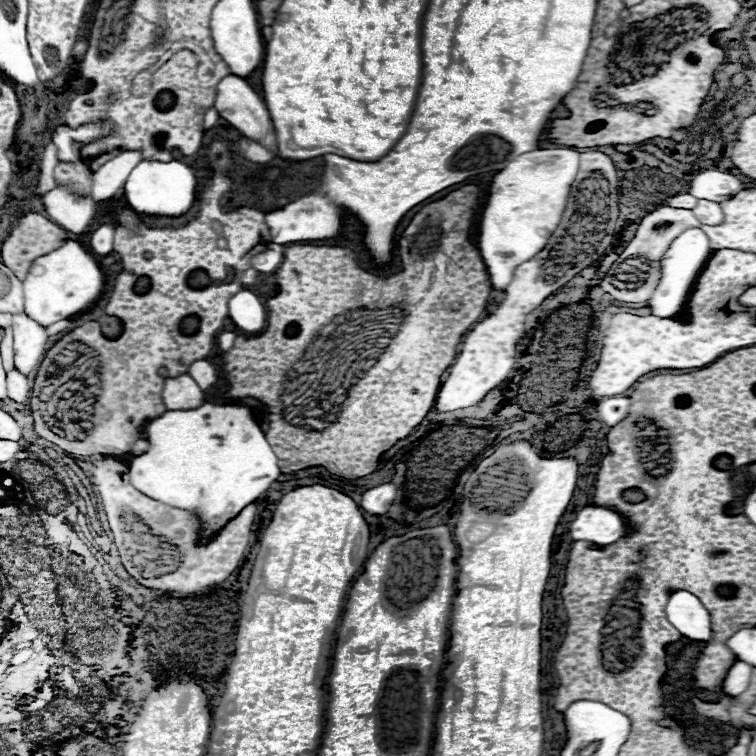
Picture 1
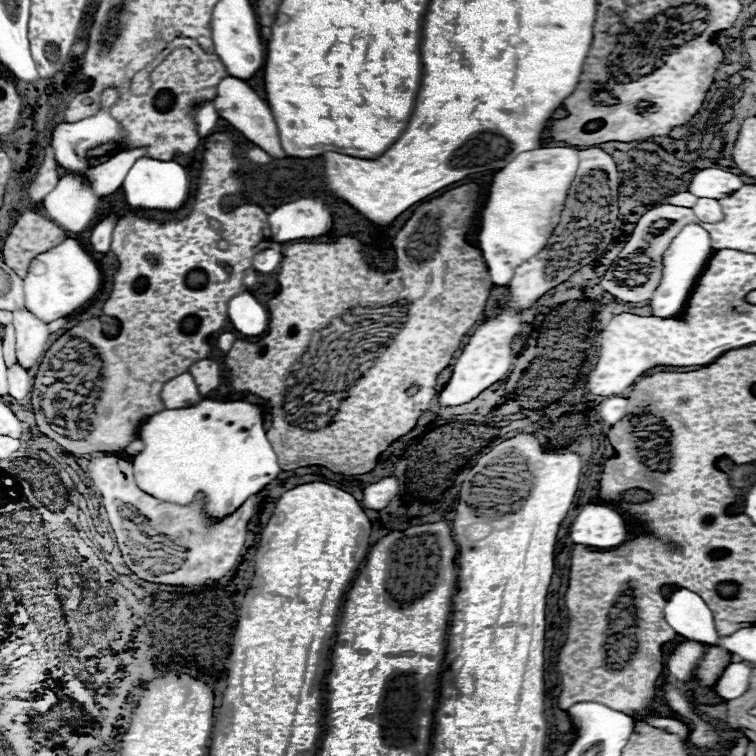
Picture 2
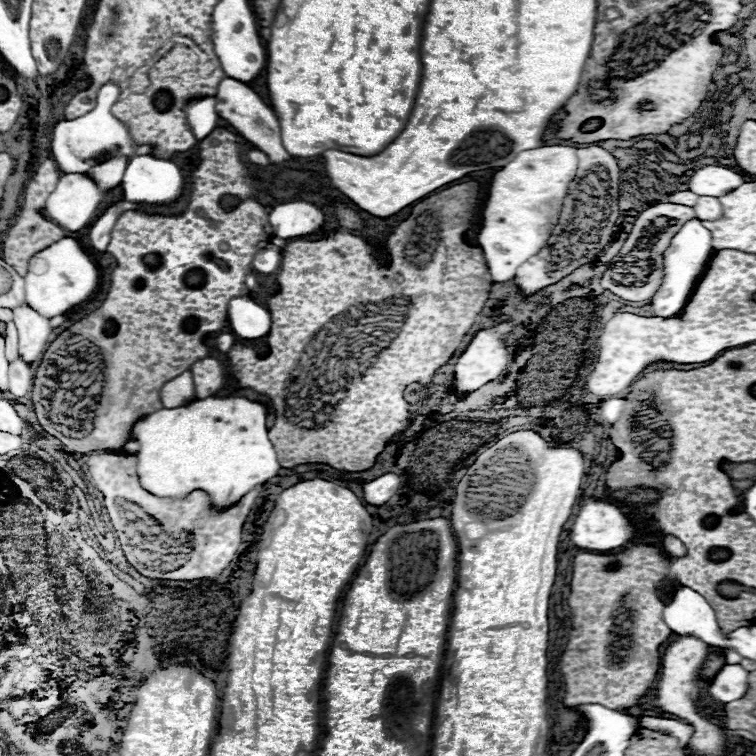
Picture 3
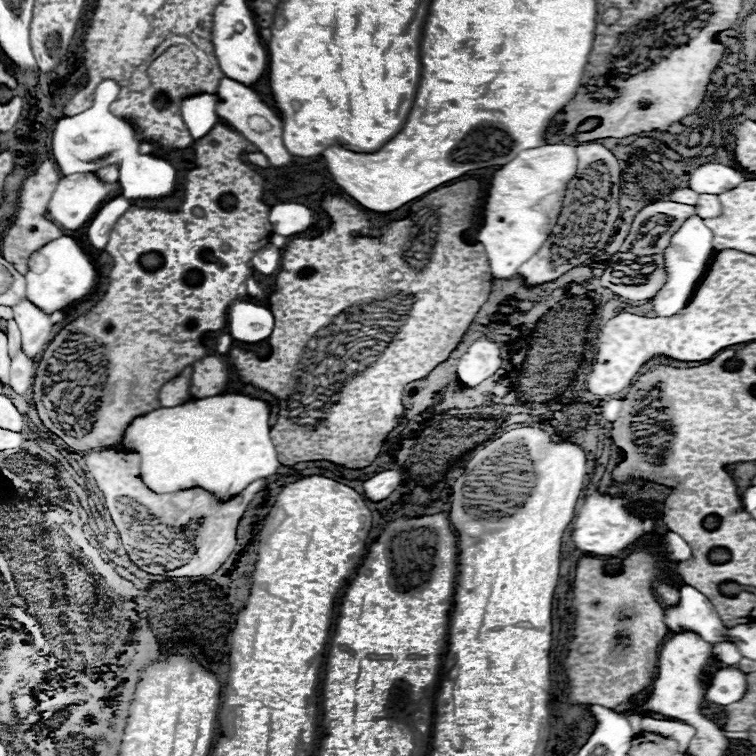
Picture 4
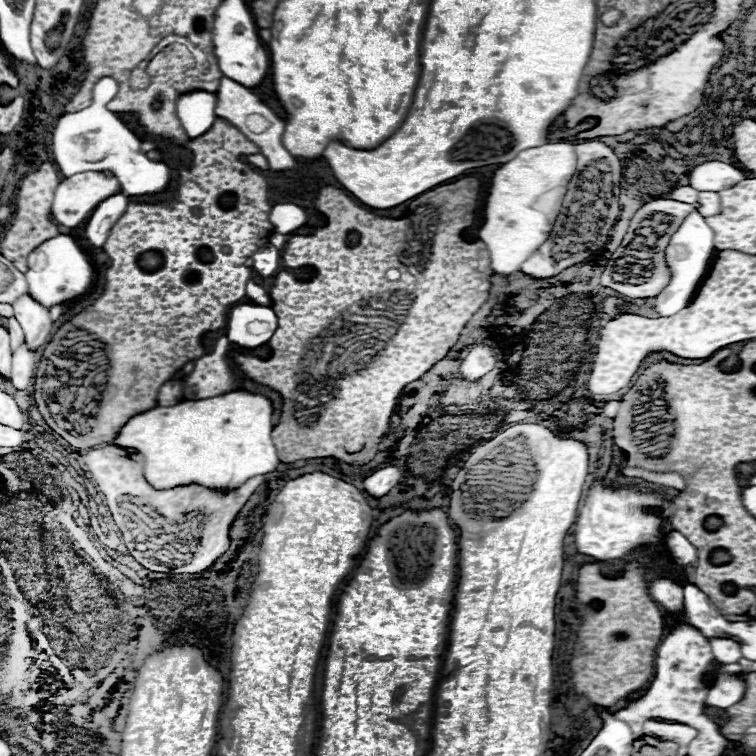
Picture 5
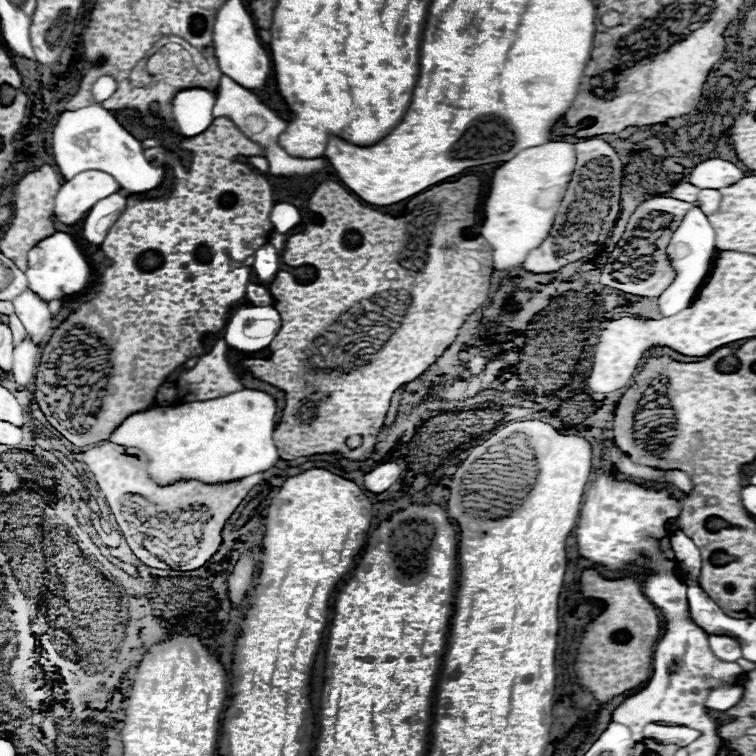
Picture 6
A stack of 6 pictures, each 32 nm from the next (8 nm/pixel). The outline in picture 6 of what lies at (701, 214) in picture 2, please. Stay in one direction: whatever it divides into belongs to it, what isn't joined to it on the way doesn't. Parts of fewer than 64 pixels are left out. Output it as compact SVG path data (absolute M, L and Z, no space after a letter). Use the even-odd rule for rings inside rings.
M700 190L696 204L706 216L710 216L720 208L720 192L718 190Z

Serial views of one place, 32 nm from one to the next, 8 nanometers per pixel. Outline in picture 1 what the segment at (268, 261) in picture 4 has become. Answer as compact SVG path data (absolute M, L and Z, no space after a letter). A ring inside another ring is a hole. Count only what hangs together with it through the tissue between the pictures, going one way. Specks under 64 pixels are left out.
M268 246L268 250L252 256L250 264L258 272L276 272L284 260L284 246Z

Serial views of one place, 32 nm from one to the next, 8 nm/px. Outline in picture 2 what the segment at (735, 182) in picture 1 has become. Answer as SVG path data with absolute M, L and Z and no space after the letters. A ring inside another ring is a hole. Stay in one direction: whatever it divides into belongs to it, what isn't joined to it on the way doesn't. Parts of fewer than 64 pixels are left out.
M704 168L698 170L690 182L690 192L698 198L712 198L712 200L722 200L730 192L736 192L744 182L740 176L732 174L726 168Z

